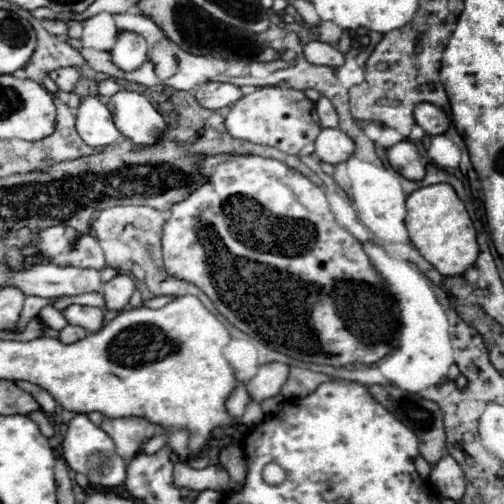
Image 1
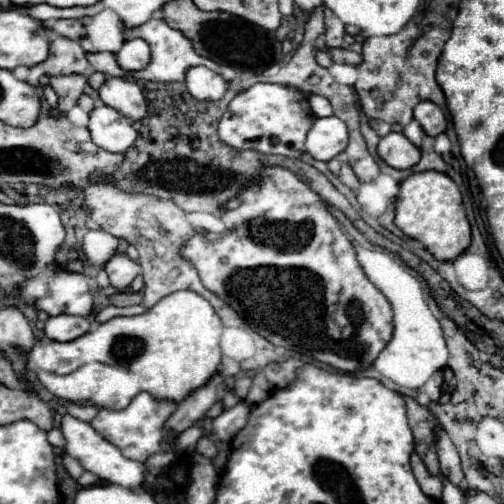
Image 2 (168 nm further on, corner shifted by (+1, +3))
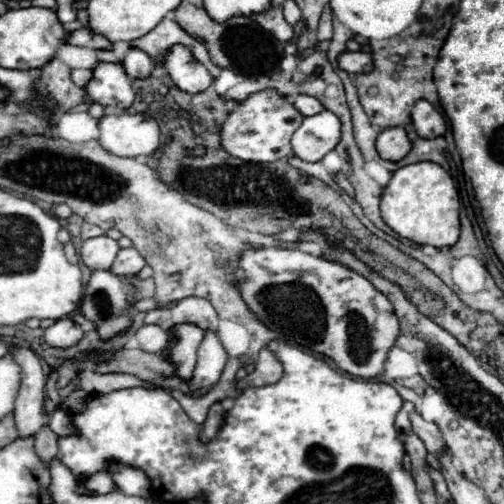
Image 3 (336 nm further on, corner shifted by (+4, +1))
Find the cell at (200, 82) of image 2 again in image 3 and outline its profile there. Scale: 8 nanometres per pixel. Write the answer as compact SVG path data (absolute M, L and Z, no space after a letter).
M176 45L170 47L164 55L162 55L162 65L166 67L170 79L176 83L178 89L186 91L186 93L200 93L206 91L210 87L210 83L214 81L212 75L208 73L208 69L194 59L192 49L184 47L184 45Z

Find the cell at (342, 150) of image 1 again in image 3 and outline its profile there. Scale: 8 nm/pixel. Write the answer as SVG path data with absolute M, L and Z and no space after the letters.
M332 111L304 117L292 135L292 151L304 161L320 161L340 141L340 119Z

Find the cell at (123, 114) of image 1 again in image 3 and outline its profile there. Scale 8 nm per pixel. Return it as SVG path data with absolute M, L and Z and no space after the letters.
M98 61L92 71L94 75L84 89L94 103L100 103L104 107L112 105L120 109L128 109L134 103L134 89L122 65Z

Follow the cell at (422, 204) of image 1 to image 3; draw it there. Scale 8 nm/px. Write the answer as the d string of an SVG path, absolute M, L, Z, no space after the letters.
M418 161L412 165L404 165L396 169L382 189L380 197L380 213L382 219L400 235L420 245L434 247L452 247L460 235L458 221L458 191L450 179L450 175L432 161Z

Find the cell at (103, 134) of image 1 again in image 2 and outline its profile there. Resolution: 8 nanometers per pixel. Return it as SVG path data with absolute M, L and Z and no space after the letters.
M107 105L95 107L91 111L87 129L95 145L111 153L125 153L137 139L137 131L133 129L133 125Z

